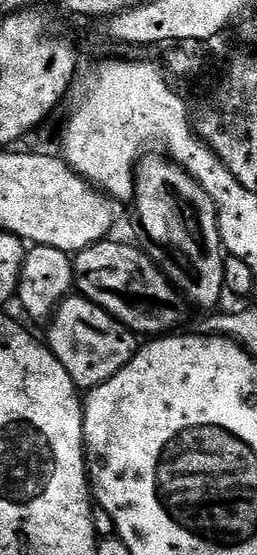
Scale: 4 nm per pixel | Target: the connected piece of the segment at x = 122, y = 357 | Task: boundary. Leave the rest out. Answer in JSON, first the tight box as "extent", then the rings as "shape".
{"extent":[47,295,136,391],"shape":[[[68,295],[55,308],[55,315],[50,318],[47,327],[47,348],[59,360],[61,367],[69,371],[69,379],[73,379],[76,389],[80,391],[96,389],[101,383],[113,379],[113,375],[117,375],[117,371],[124,369],[135,357],[136,334],[94,305],[88,297]]]}

